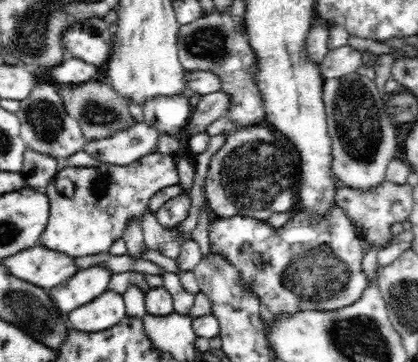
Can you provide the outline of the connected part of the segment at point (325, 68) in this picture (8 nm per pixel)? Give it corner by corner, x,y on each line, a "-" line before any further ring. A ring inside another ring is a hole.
345,45
328,52
319,68
323,78
330,79
344,78
344,76
358,73
364,65
362,54
349,45

